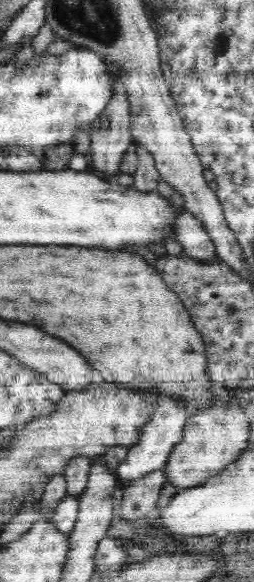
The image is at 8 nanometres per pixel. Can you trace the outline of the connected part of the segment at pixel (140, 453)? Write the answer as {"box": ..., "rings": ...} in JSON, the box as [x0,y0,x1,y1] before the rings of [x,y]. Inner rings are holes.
{"box":[114,396,188,481],"rings":[[[172,396],[160,398],[154,414],[150,416],[150,420],[140,430],[142,431],[140,442],[132,444],[126,458],[119,464],[114,474],[122,480],[133,481],[146,476],[159,467],[164,468],[168,458],[170,458],[172,449],[182,440],[184,426],[186,426],[186,420],[188,419],[186,410],[187,404],[181,398],[173,398]]]}

